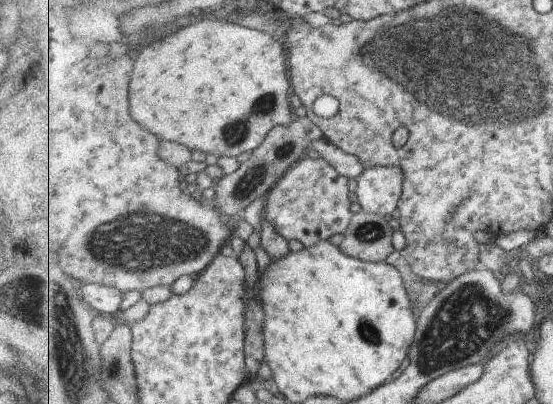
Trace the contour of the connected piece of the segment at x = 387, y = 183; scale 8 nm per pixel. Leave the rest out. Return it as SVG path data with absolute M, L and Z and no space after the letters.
M399 165L367 168L357 183L356 194L363 210L389 217L400 208L406 172Z

